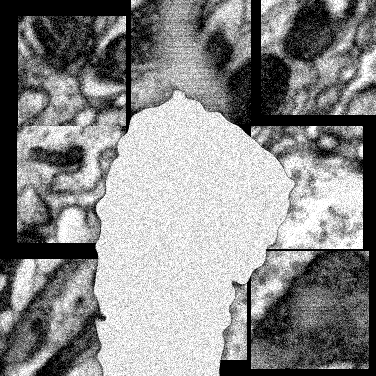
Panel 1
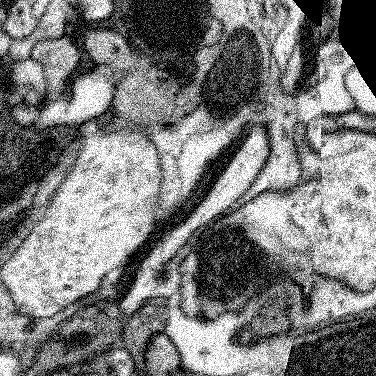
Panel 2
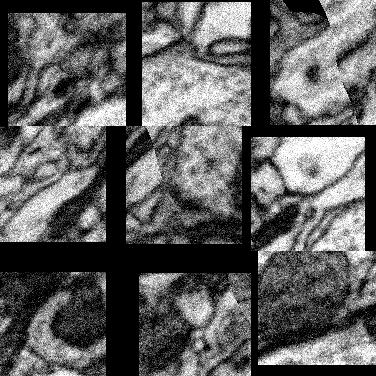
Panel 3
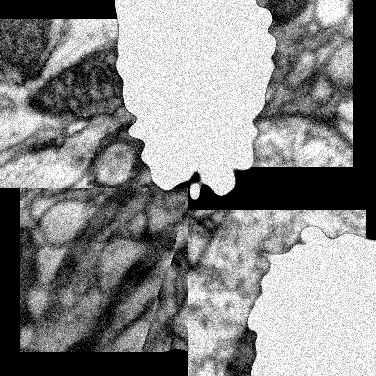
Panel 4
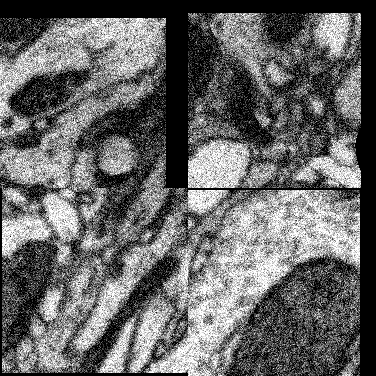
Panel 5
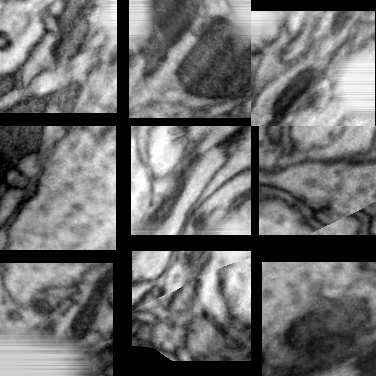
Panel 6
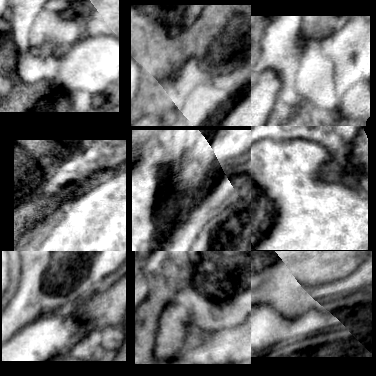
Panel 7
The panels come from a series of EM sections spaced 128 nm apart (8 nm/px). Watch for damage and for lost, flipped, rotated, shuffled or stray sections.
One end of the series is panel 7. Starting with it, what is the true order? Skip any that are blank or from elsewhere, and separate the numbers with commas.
7, 2, 6, 3, 5, 4, 1

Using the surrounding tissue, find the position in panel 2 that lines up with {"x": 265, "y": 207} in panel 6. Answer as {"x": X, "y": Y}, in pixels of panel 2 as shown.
{"x": 285, "y": 246}

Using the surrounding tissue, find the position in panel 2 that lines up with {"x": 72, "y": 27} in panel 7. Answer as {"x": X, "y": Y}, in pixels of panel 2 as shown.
{"x": 69, "y": 48}

